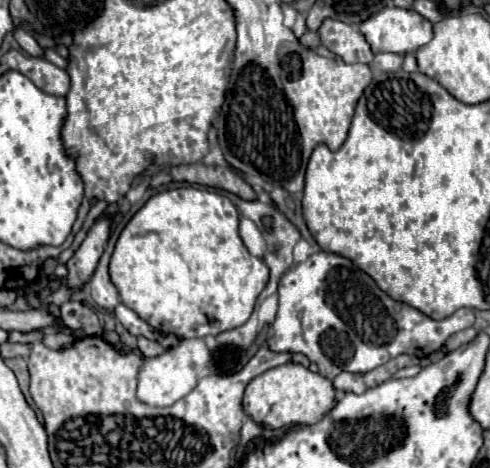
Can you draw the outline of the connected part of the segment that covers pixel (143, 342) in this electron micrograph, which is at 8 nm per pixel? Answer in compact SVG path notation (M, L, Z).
M139 336L139 338L137 338L137 346L139 346L139 350L141 350L141 354L143 354L145 358L159 356L159 354L163 354L163 352L165 352L165 350L161 348L161 344L159 344L159 342L149 340L149 338L143 338L143 336Z

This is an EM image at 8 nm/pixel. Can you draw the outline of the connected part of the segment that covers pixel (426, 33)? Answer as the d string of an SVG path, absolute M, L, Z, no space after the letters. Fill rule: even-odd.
M397 6L379 10L377 14L363 20L357 28L375 54L417 52L417 48L427 44L427 40L431 40L433 36L433 28L427 18L419 16L415 10Z

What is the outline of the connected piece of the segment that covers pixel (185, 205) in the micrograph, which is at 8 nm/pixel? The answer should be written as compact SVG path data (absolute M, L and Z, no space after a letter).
M173 188L173 190L163 190L155 196L151 196L145 206L141 210L135 212L135 216L127 222L127 226L123 228L123 232L119 234L117 242L115 242L115 250L111 254L111 262L109 262L109 276L111 282L117 286L121 302L125 306L129 306L133 312L139 314L139 318L143 318L147 324L151 324L157 332L161 334L175 334L177 338L203 338L203 336L217 336L225 330L233 330L241 324L245 324L253 312L255 300L257 296L263 292L267 280L269 280L269 268L261 258L255 258L249 254L249 250L245 248L243 240L239 238L239 212L235 208L235 204L227 198L221 196L217 192L205 190L205 188Z

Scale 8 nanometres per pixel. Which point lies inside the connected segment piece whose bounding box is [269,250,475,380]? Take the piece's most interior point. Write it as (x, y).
(329, 310)

